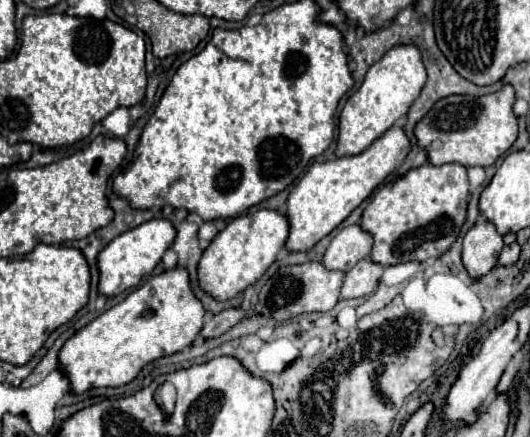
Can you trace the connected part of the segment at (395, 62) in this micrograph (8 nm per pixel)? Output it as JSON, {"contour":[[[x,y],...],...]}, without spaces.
{"contour":[[[414,45],[392,47],[380,61],[376,61],[368,69],[360,89],[346,101],[338,121],[338,145],[334,155],[350,157],[366,151],[380,135],[384,135],[408,113],[414,99],[420,95],[424,83],[426,69],[420,51]]]}

